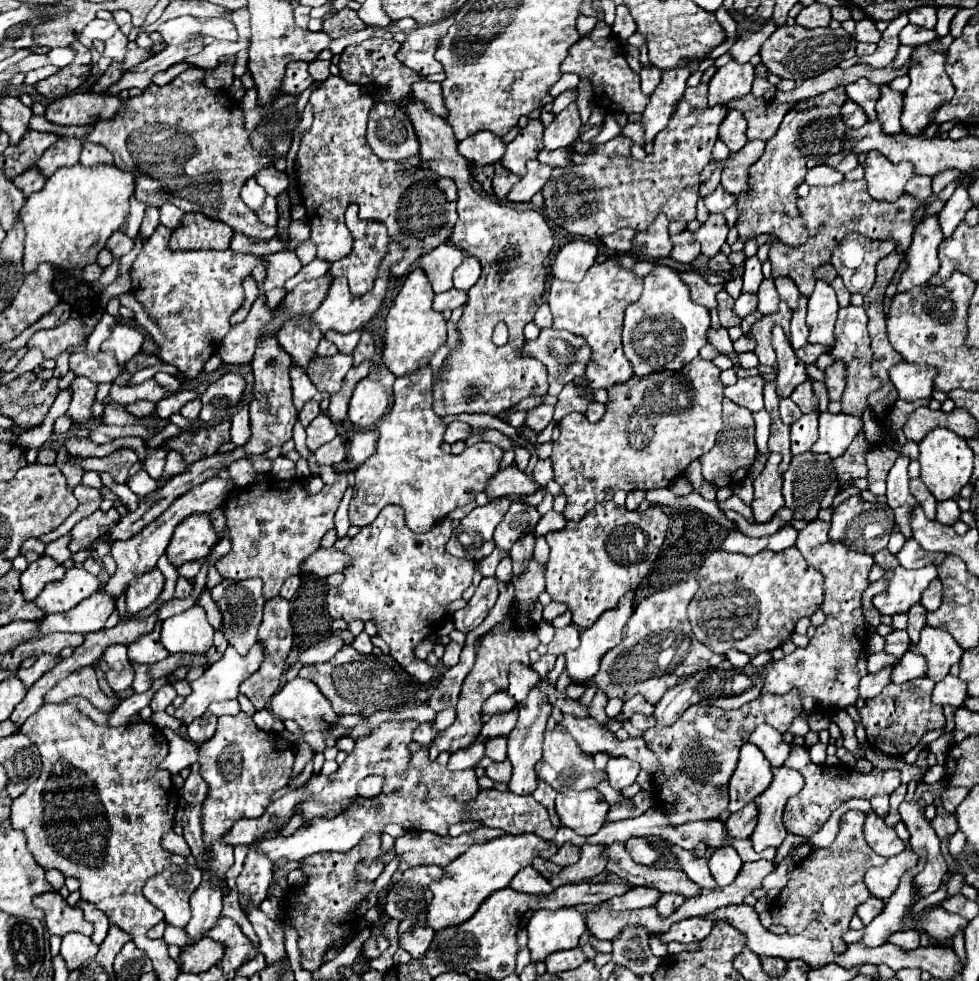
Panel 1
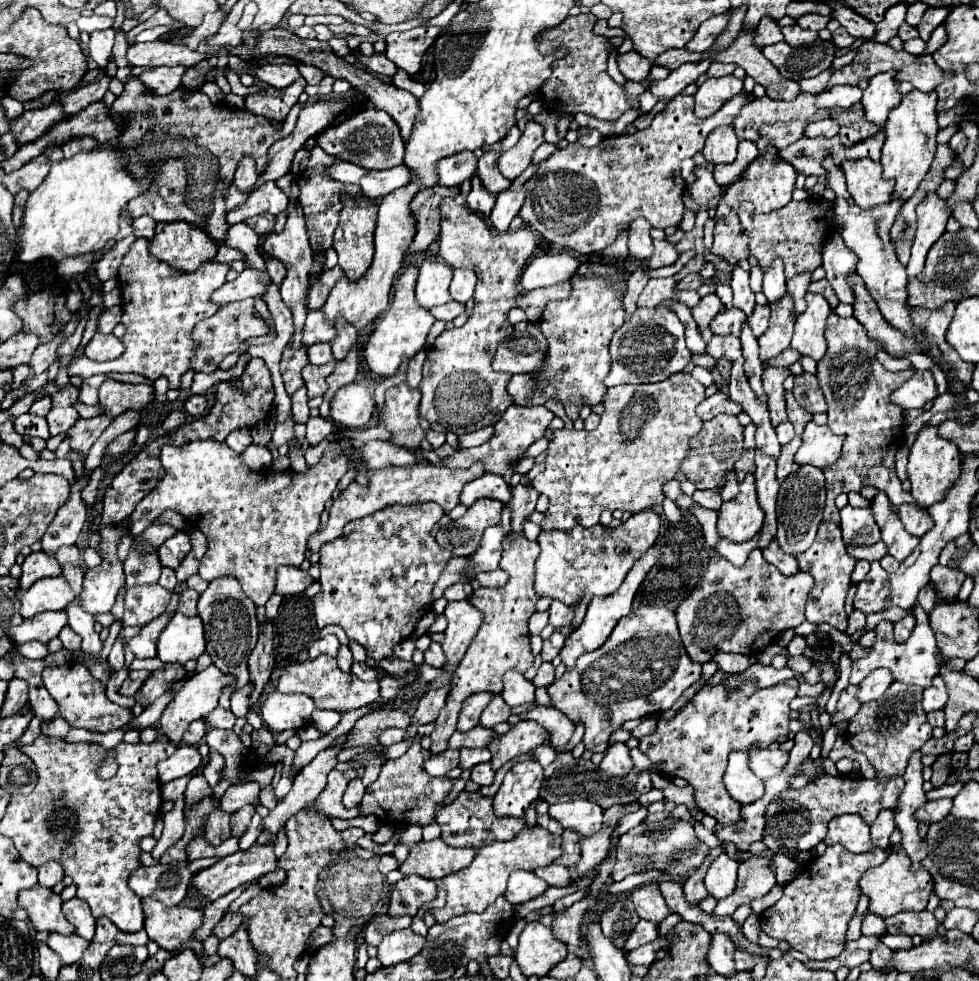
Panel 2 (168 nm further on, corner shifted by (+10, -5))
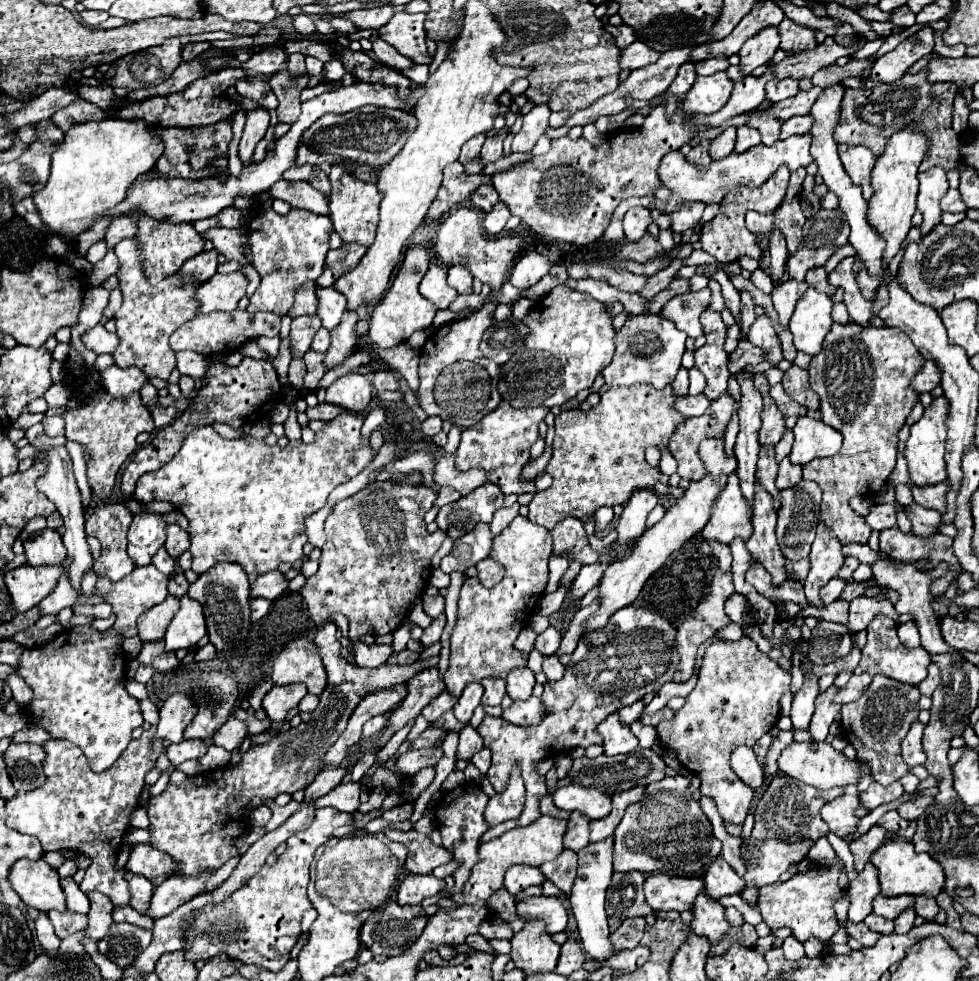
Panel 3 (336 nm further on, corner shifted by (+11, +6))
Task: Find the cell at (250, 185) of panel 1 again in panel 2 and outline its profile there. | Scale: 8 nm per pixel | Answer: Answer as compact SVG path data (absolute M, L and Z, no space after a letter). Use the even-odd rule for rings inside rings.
M243 157L237 171L235 171L235 177L233 177L233 185L239 189L239 191L249 191L255 187L257 183L257 171L255 171L255 165L253 165L253 159L249 157Z

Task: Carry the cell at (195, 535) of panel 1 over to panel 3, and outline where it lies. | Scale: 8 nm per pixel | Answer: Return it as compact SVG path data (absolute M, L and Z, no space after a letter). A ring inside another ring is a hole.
M170 524L168 528L166 528L166 534L168 534L168 538L166 538L166 550L168 550L168 554L172 556L172 558L178 558L182 552L186 552L188 550L188 546L190 546L190 536L188 536L188 532L186 530L182 530L178 524Z

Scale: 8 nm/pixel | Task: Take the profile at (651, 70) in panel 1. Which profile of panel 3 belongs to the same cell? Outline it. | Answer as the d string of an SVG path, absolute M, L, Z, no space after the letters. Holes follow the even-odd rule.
M606 24L604 28L606 28L606 32L608 32L608 34L612 34L612 36L614 36L616 46L618 46L620 50L622 50L622 48L628 48L628 46L636 40L636 36L634 36L632 28L630 28L630 26L626 26L626 24L620 24L620 26Z

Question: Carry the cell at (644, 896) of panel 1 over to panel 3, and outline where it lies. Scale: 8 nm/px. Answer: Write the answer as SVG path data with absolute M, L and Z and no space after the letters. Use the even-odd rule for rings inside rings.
M650 874L644 882L646 902L652 910L692 910L692 900L704 892L704 880L686 878L686 876L668 876L668 874Z

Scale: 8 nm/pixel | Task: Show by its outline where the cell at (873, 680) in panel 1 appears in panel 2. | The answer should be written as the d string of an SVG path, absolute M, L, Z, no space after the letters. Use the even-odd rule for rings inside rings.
M849 685L847 689L841 691L839 703L837 703L837 713L831 717L831 721L839 723L843 719L851 719L859 707L861 705L857 703L857 685Z

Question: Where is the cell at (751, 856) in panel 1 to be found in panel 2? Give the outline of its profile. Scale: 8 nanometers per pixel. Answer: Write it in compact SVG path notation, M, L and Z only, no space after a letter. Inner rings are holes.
M778 854L772 858L772 868L775 870L777 883L786 885L792 881L800 871L801 865L783 854Z

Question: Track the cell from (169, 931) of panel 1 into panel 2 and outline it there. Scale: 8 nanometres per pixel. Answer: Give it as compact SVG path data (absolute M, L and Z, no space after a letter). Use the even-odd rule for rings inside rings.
M143 899L143 911L145 911L145 931L151 941L155 941L159 947L167 951L183 951L193 949L201 963L217 963L223 957L219 953L207 955L203 949L203 943L195 939L197 927L203 923L203 911L191 909L191 907L171 907L165 909L155 899Z

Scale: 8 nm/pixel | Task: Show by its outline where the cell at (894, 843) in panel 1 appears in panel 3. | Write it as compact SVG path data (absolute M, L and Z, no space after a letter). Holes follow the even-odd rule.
M851 784L844 788L842 796L824 804L824 808L820 810L820 816L828 824L830 832L844 838L856 830L856 824L858 824L858 818L854 816L856 806L858 806L857 785Z

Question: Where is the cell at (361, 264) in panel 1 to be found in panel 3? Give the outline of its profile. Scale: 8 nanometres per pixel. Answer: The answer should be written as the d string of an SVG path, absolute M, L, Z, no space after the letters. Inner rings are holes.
M332 164L330 172L330 220L334 224L334 230L342 236L346 244L358 242L362 246L370 246L376 238L376 226L378 226L378 204L382 200L376 180L362 182L354 176L350 164Z

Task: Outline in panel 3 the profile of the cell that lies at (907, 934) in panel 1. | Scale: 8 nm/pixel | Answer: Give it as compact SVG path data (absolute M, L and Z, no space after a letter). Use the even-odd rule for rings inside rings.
M906 908L906 910L894 920L894 924L896 924L894 932L896 932L896 934L906 934L906 932L914 926L914 920L916 920L914 908Z

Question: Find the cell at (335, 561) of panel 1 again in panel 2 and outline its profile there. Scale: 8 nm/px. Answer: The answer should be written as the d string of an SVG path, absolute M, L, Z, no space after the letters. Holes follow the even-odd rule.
M279 567L275 593L279 595L297 595L313 583L313 577L301 567Z

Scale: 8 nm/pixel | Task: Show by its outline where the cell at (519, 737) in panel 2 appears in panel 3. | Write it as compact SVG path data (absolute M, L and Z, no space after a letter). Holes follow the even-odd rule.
M632 606L620 608L612 614L604 628L588 632L580 638L572 660L566 666L564 678L544 684L544 718L540 724L522 727L508 724L502 718L484 716L478 726L478 734L492 753L486 778L496 792L502 792L508 784L512 766L520 766L526 784L526 804L516 820L516 826L528 826L542 816L540 798L546 796L548 790L542 776L536 772L536 764L540 760L554 758L562 754L562 750L574 750L578 746L602 745L603 738L596 732L596 726L608 714L642 700L648 692L658 692L662 684L672 680L680 662L674 638L674 626L656 612Z

